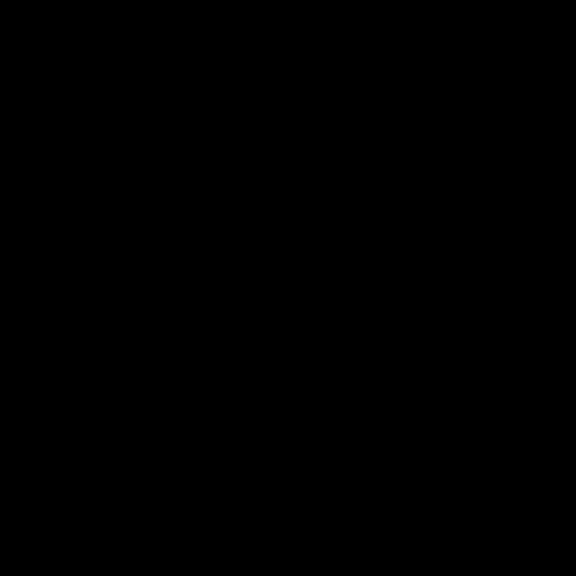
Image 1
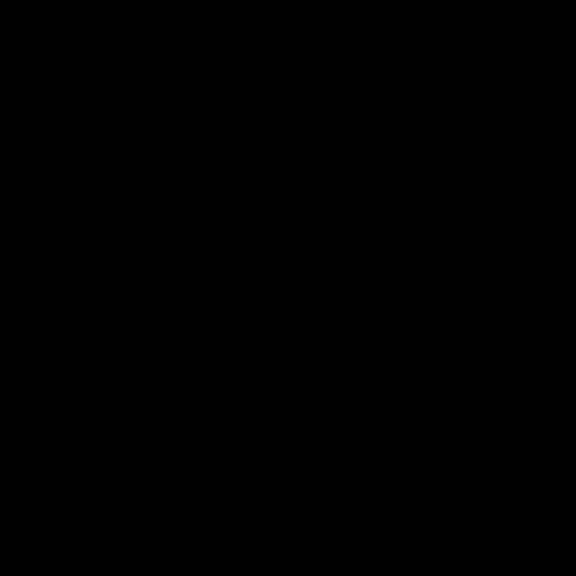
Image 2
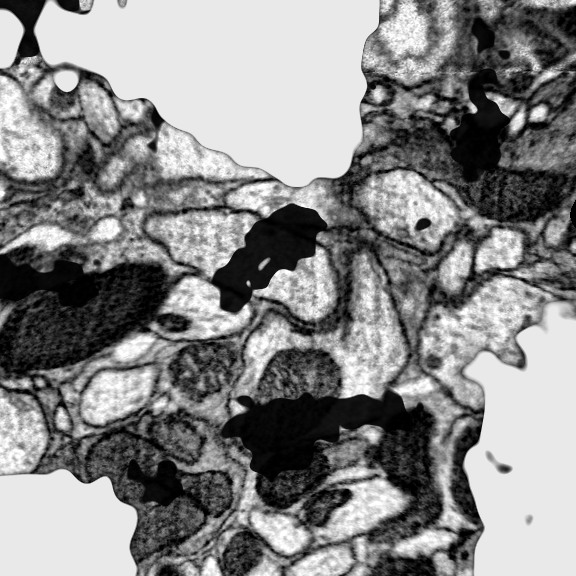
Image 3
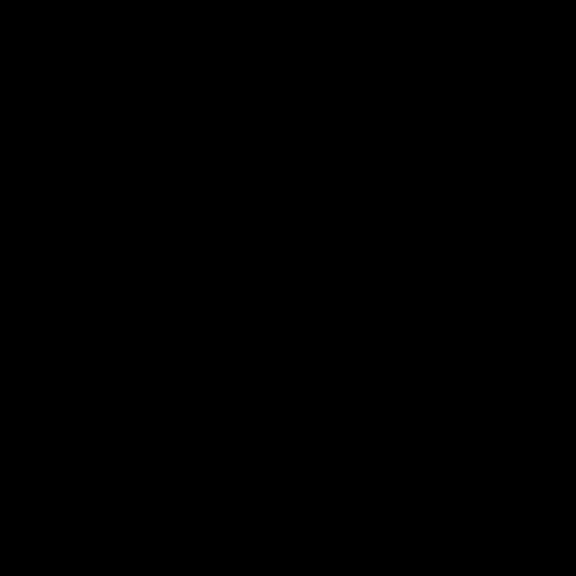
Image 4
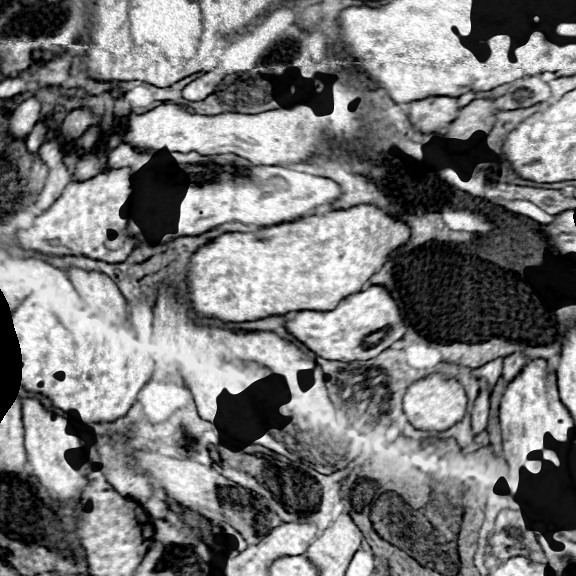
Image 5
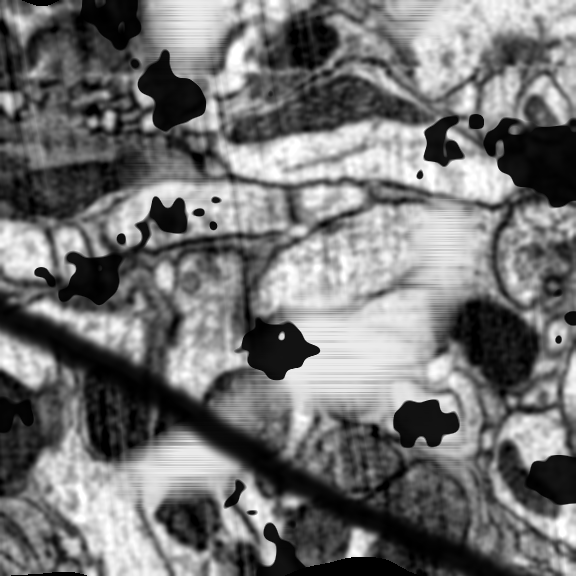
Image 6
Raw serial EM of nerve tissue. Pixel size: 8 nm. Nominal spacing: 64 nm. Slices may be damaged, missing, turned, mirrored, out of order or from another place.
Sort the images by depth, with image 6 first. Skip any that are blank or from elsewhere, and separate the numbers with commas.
6, 3, 5

